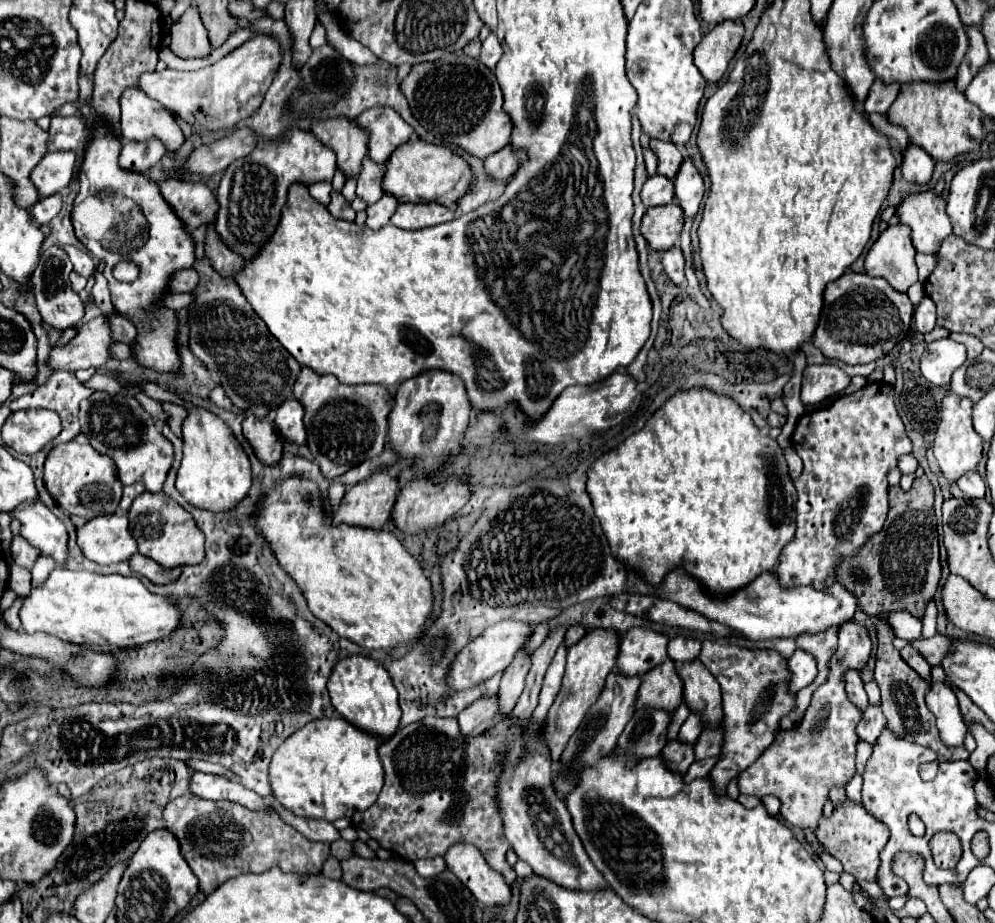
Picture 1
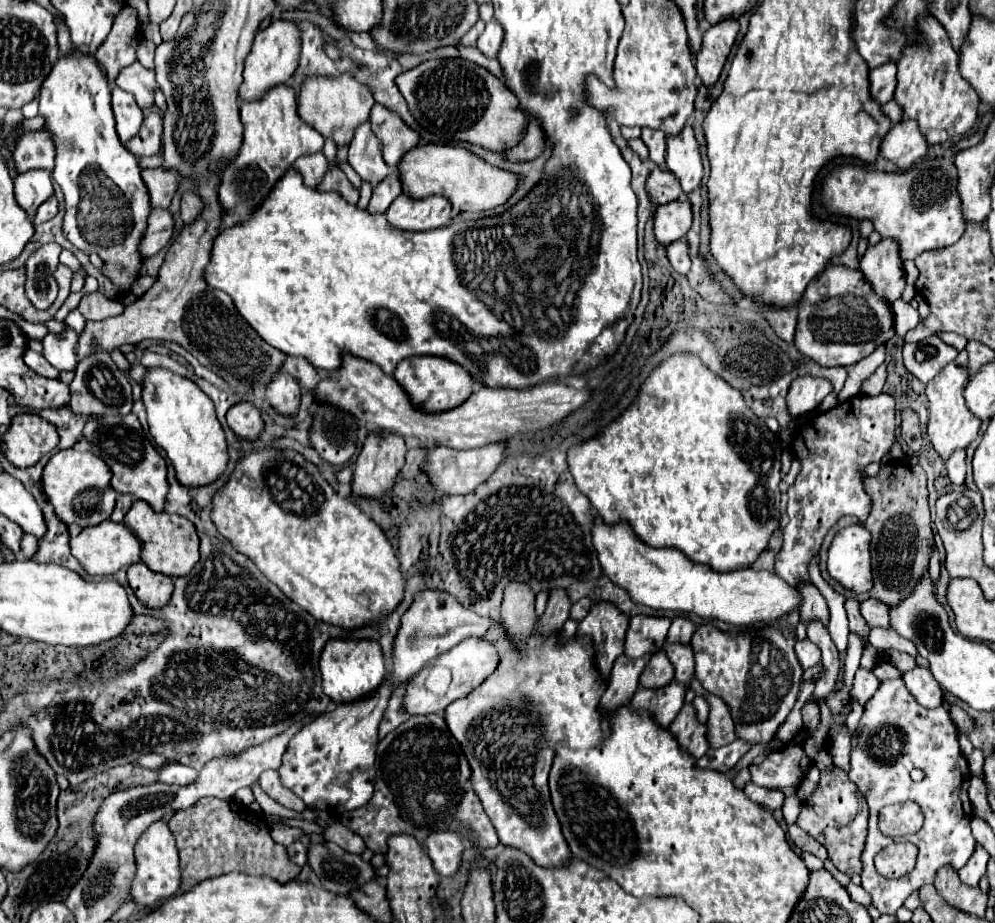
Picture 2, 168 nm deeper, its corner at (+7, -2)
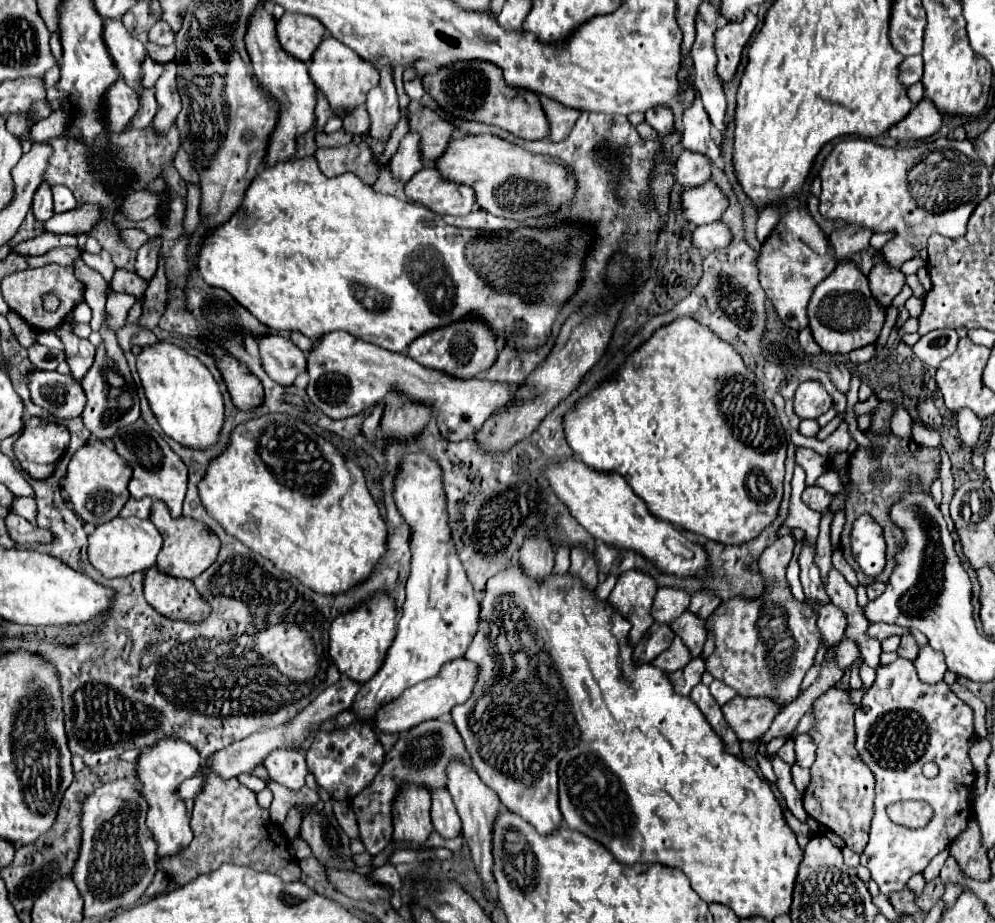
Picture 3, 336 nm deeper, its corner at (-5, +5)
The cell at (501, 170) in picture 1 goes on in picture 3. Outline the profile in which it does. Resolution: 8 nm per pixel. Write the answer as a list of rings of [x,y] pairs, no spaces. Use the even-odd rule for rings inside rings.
[[[539,96],[539,100],[541,100],[543,112],[545,112],[547,120],[549,120],[549,126],[551,126],[551,132],[549,132],[547,140],[553,140],[553,142],[563,140],[571,132],[571,128],[573,128],[575,120],[579,118],[581,112],[575,110],[575,108],[565,106],[565,104],[557,102],[557,100],[549,100],[547,96]]]

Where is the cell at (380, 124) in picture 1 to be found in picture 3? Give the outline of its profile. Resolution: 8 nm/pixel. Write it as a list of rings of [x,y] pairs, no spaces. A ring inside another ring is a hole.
[[[411,100],[407,106],[407,120],[409,120],[409,132],[417,132],[421,136],[423,160],[425,162],[437,160],[445,152],[455,126],[441,120],[433,110],[421,106],[415,100]]]

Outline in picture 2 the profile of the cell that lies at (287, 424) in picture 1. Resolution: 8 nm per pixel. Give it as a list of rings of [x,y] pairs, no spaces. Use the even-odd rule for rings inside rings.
[[[279,369],[267,385],[267,401],[277,413],[293,415],[301,403],[301,389],[293,375]]]

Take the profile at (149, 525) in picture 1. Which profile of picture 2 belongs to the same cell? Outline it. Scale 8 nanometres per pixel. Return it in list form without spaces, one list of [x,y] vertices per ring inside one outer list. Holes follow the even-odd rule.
[[[135,499],[131,511],[125,517],[125,525],[141,539],[143,551],[141,551],[141,561],[157,573],[169,575],[169,577],[183,577],[187,575],[195,563],[199,561],[199,537],[193,527],[193,523],[185,517],[179,515],[169,515],[169,513],[155,513],[151,511],[149,503]]]

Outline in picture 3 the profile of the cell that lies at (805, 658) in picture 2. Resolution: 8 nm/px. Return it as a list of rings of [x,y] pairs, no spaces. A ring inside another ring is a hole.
[[[833,604],[819,610],[817,626],[821,632],[821,644],[833,646],[837,640],[841,640],[843,630],[845,630],[845,618],[843,616],[845,614],[841,610],[837,610]]]

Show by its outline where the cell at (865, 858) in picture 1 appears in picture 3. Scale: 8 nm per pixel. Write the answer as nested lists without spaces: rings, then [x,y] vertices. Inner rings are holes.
[[[829,688],[825,696],[819,696],[815,700],[813,708],[817,724],[809,734],[817,744],[817,760],[811,766],[811,782],[803,792],[803,806],[813,820],[817,820],[819,824],[835,832],[841,840],[845,840],[847,848],[861,854],[869,840],[869,824],[873,818],[875,800],[875,778],[855,750],[855,706],[849,702],[847,692],[839,688]]]

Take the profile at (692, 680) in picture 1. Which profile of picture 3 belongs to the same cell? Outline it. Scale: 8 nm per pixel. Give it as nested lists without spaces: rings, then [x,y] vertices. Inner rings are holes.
[[[683,612],[673,624],[671,624],[675,636],[679,636],[689,652],[691,658],[697,658],[703,652],[703,644],[707,640],[707,630],[705,630],[705,622],[699,620],[697,616],[693,616],[691,612]]]

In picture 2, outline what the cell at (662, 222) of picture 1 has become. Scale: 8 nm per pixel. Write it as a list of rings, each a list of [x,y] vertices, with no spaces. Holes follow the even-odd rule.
[[[675,199],[671,203],[659,205],[655,211],[655,235],[659,243],[673,243],[689,231],[693,223],[691,203],[687,199]]]

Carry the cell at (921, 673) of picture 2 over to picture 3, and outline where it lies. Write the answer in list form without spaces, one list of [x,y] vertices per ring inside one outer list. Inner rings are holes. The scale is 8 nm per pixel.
[[[931,646],[921,648],[917,660],[915,660],[915,668],[919,674],[919,680],[925,684],[937,684],[943,680],[943,674],[947,672],[947,664],[945,658],[941,656],[941,652],[933,652]]]

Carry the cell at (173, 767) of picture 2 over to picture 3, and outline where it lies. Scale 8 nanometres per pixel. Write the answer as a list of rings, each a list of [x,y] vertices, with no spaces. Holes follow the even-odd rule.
[[[161,740],[157,746],[153,746],[151,750],[143,752],[139,758],[139,782],[143,784],[143,796],[149,802],[149,814],[147,814],[147,826],[153,834],[153,840],[157,842],[157,856],[165,858],[165,856],[175,856],[181,854],[193,834],[189,828],[190,817],[187,815],[185,802],[182,801],[175,793],[177,788],[185,778],[193,776],[199,768],[199,752],[183,742],[183,740]]]

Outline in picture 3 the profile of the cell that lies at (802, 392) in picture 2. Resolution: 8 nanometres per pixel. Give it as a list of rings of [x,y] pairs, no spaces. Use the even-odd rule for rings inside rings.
[[[807,380],[799,384],[795,392],[795,412],[801,418],[819,418],[831,406],[831,396],[827,394],[825,386],[817,380]]]

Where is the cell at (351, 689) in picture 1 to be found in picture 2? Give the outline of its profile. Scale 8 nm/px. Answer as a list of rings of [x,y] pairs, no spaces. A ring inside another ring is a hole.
[[[329,639],[323,647],[319,667],[323,675],[323,693],[335,703],[349,703],[369,695],[387,675],[381,645],[375,639]]]

